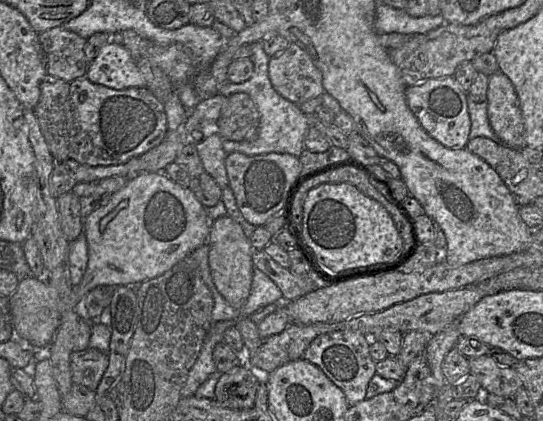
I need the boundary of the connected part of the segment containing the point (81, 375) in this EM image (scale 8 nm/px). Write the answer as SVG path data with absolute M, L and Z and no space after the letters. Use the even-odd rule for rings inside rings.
M90 346L84 350L72 352L70 355L72 382L95 391L108 367L108 362L108 353Z

